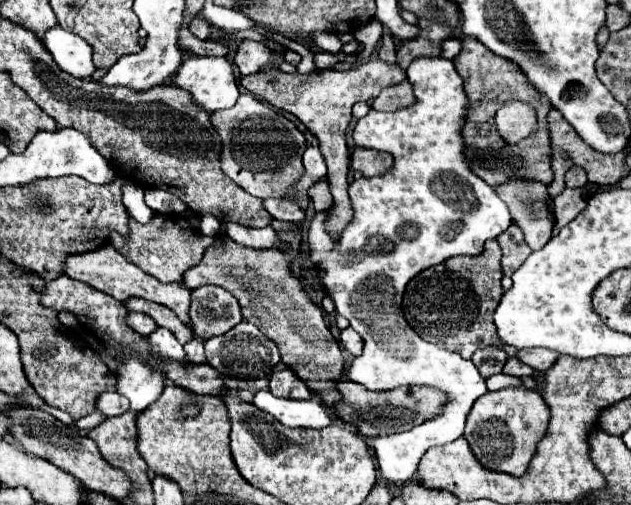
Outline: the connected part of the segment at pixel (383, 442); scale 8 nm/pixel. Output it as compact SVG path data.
M462 37L448 39L442 43L442 57L434 57L434 59L422 57L408 67L406 75L416 95L414 105L402 107L394 113L376 113L372 109L366 117L358 119L354 129L355 145L388 151L394 157L394 165L390 171L382 175L368 177L368 179L364 177L350 185L348 195L354 207L354 217L344 227L344 231L336 237L332 237L326 231L328 211L316 213L308 227L310 261L322 275L320 281L324 285L324 291L334 301L336 313L346 317L350 321L350 327L364 339L364 353L352 361L348 379L362 383L372 391L396 389L402 385L432 385L432 387L444 389L450 396L450 401L436 418L410 431L377 436L372 441L372 449L376 453L376 461L380 465L382 477L392 483L410 481L418 469L422 455L430 447L446 445L462 437L466 415L470 413L474 401L488 391L484 377L478 373L476 365L472 365L470 359L464 359L454 351L422 341L418 335L414 335L414 329L406 323L402 313L402 295L408 281L414 275L456 255L478 255L484 249L484 243L488 239L498 237L500 233L504 233L504 229L510 227L510 213L506 203L498 199L498 195L488 183L484 183L478 175L474 175L464 155L466 145L462 141L462 127L468 117L468 97L462 89L462 77L456 75L452 61L448 61L458 55L460 43L462 43Z

